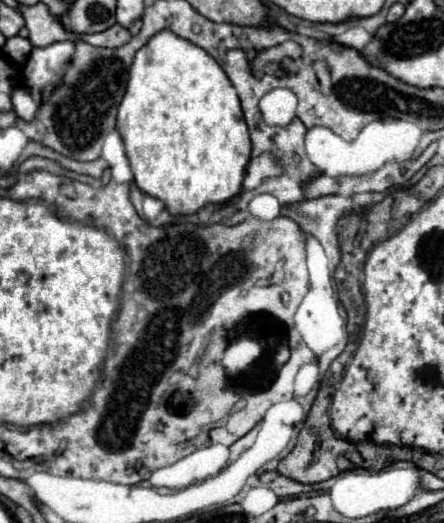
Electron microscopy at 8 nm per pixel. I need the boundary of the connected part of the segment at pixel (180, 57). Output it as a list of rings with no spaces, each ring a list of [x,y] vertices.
[[[160,31],[156,33],[134,57],[134,63],[130,67],[130,79],[126,85],[126,95],[118,107],[118,123],[116,123],[122,139],[124,139],[124,147],[126,147],[126,155],[130,159],[130,167],[134,173],[134,183],[138,185],[140,191],[144,191],[150,197],[156,197],[160,201],[164,201],[166,209],[172,215],[192,215],[196,211],[200,211],[206,205],[212,203],[220,203],[226,205],[230,203],[234,197],[238,197],[242,193],[242,177],[246,175],[246,165],[250,163],[250,153],[252,153],[252,143],[248,137],[248,127],[246,121],[242,121],[242,109],[240,109],[240,99],[236,89],[230,85],[226,73],[222,71],[222,67],[198,45],[176,37],[170,31]]]

